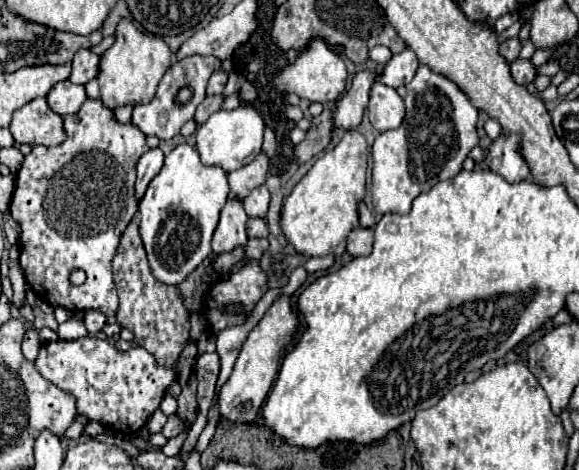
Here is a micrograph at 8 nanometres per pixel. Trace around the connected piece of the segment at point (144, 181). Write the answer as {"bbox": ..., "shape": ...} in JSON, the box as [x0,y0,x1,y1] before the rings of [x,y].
{"bbox":[135,147,163,201],"shape":[[[159,147],[155,149],[149,149],[137,163],[137,183],[135,183],[135,195],[137,195],[137,201],[141,201],[149,181],[161,171],[163,167],[163,151]]]}

